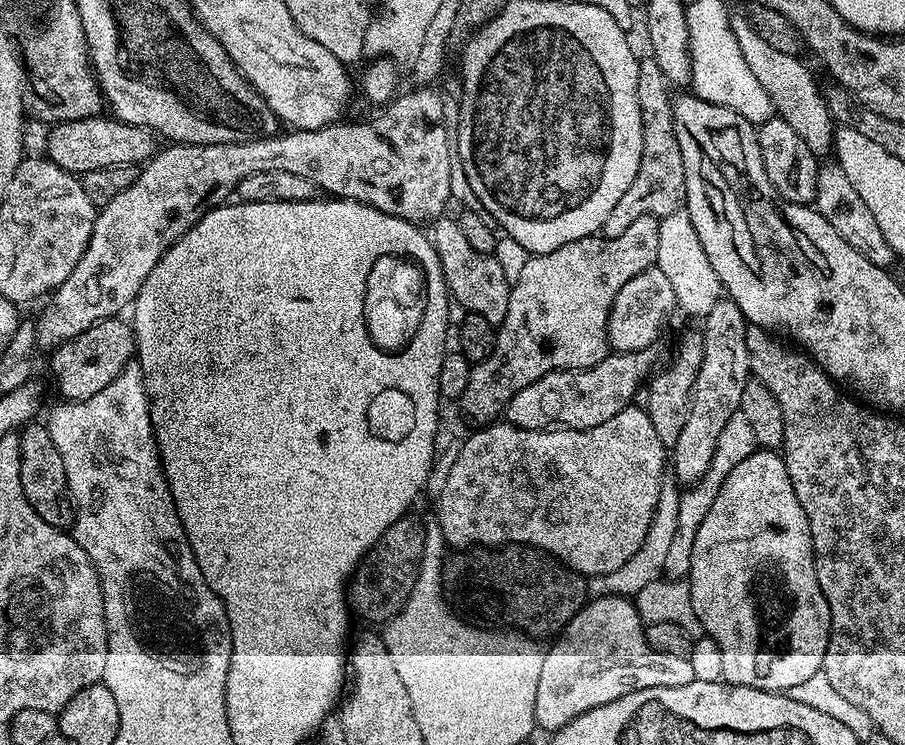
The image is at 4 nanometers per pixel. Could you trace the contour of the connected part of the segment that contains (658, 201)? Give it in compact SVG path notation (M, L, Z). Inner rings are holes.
M651 58L640 60L638 74L638 102L642 118L642 158L638 162L638 174L634 174L634 182L630 182L630 190L618 198L614 210L606 217L602 229L608 238L618 238L638 218L666 214L674 214L684 204L686 194L686 166L682 162L682 150L678 146L678 134L674 130L674 114L672 113L673 97L668 96L670 85L662 74L658 62Z

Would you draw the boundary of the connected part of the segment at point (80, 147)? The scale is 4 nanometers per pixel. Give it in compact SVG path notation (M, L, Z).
M97 114L81 120L61 120L48 136L47 159L53 160L62 170L83 174L123 164L140 166L156 155L158 136L152 129L105 116Z

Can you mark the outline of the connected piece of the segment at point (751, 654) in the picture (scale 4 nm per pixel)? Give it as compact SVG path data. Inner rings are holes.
M754 451L750 454L750 458L738 462L738 466L734 466L734 470L730 470L726 482L722 482L722 486L718 490L718 498L714 498L714 506L710 506L710 514L706 514L702 526L698 526L698 535L694 537L694 554L690 558L690 574L686 577L686 583L690 590L690 602L694 606L700 625L704 627L707 635L716 639L722 650L722 674L727 683L786 694L794 686L806 682L806 678L822 671L832 625L830 606L826 602L826 594L822 594L822 586L818 586L810 522L806 518L806 510L802 510L802 502L798 502L798 494L794 494L790 474L784 465L784 457L779 451Z

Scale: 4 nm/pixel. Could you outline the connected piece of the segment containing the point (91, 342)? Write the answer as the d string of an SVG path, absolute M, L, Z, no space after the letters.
M113 318L103 320L90 330L78 334L73 340L67 340L51 353L52 376L56 379L56 388L61 392L65 401L85 400L98 390L110 386L117 374L133 363L136 354L136 336L132 332L131 323L123 319Z

